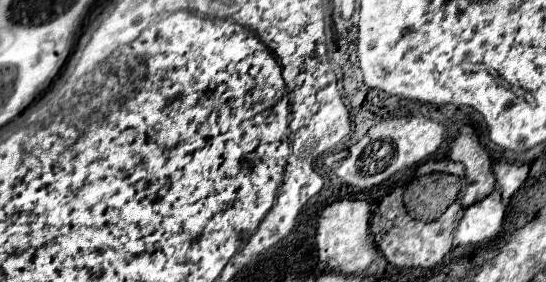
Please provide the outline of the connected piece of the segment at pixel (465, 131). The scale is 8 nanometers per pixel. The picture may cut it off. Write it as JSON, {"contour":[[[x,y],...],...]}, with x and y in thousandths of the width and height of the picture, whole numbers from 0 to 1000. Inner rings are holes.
{"contour":[[[844,447],[837,496],[822,532],[830,574],[844,574],[852,596],[855,667],[844,695],[844,723],[855,738],[907,674],[907,624],[899,610],[899,567],[877,511],[877,482],[866,447]]]}

